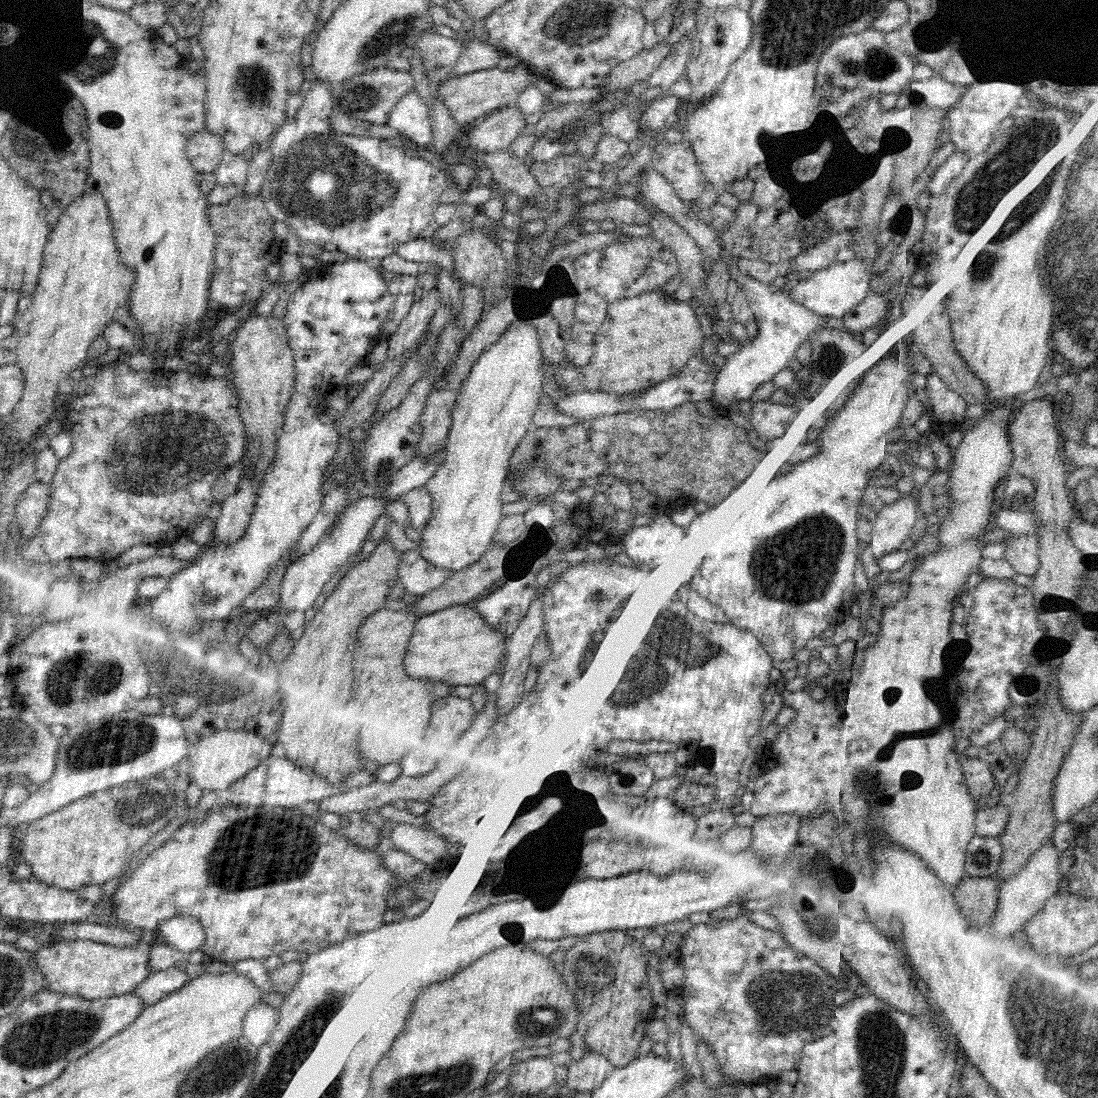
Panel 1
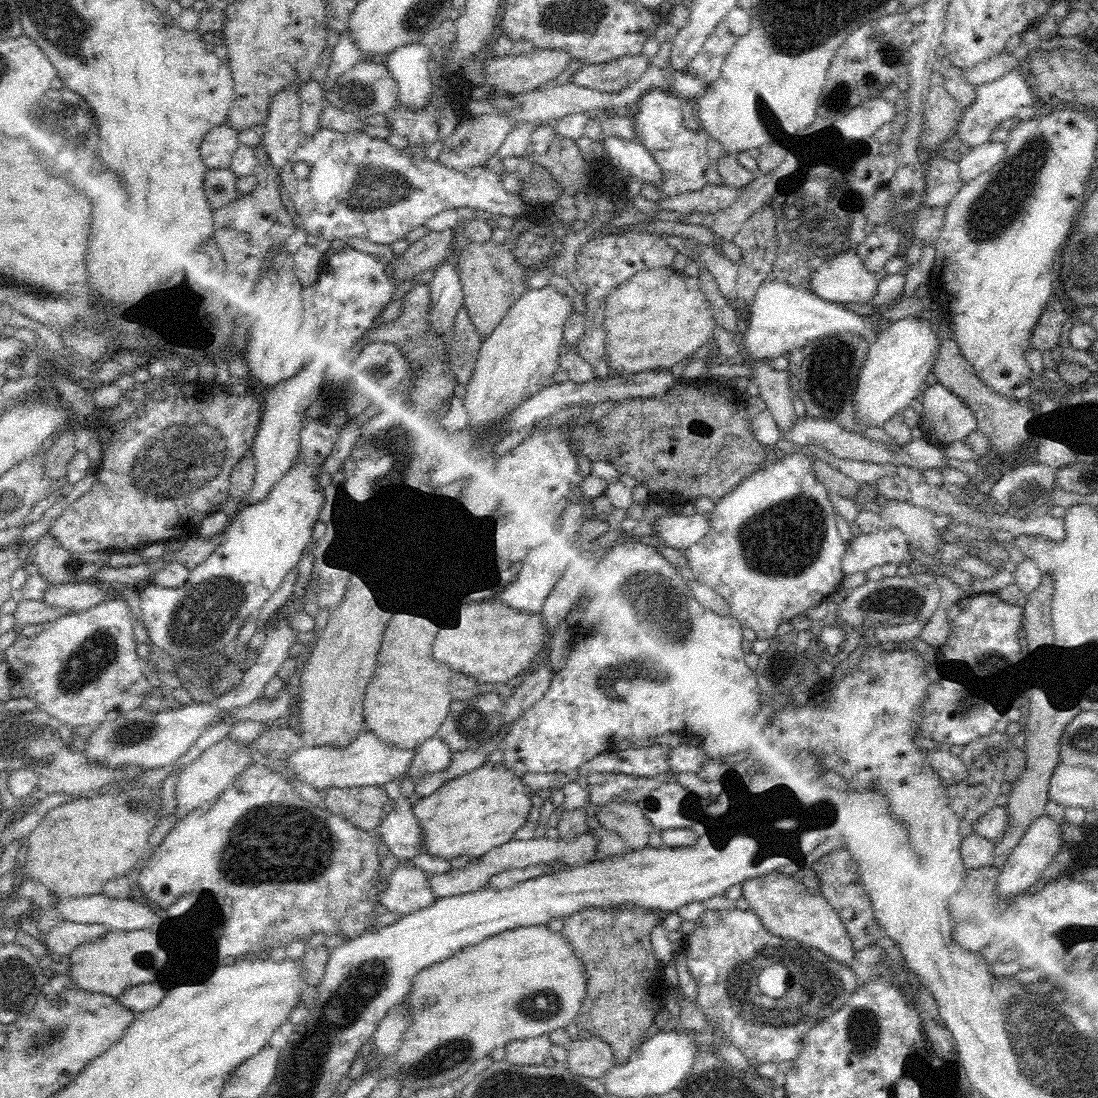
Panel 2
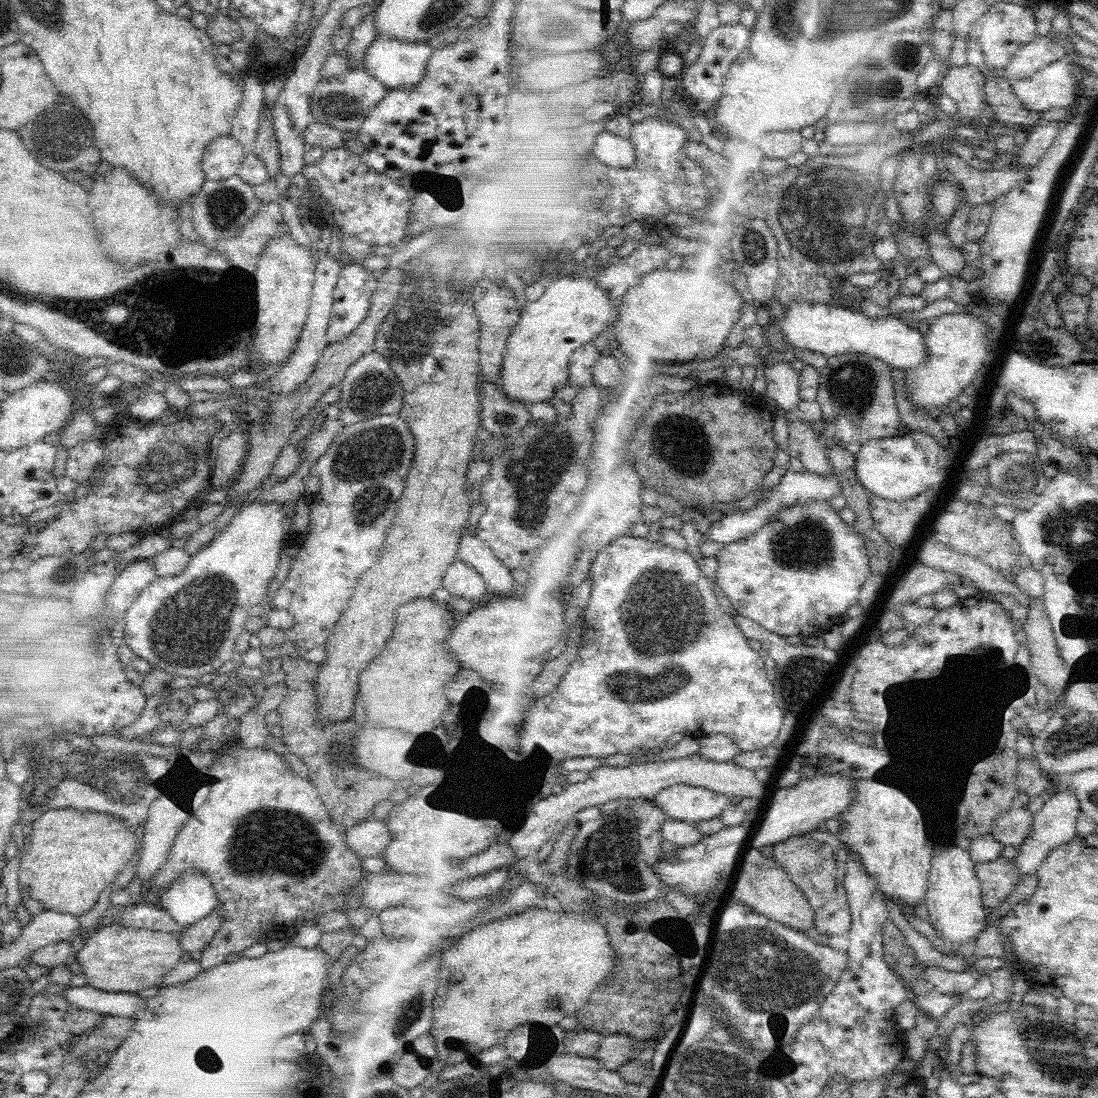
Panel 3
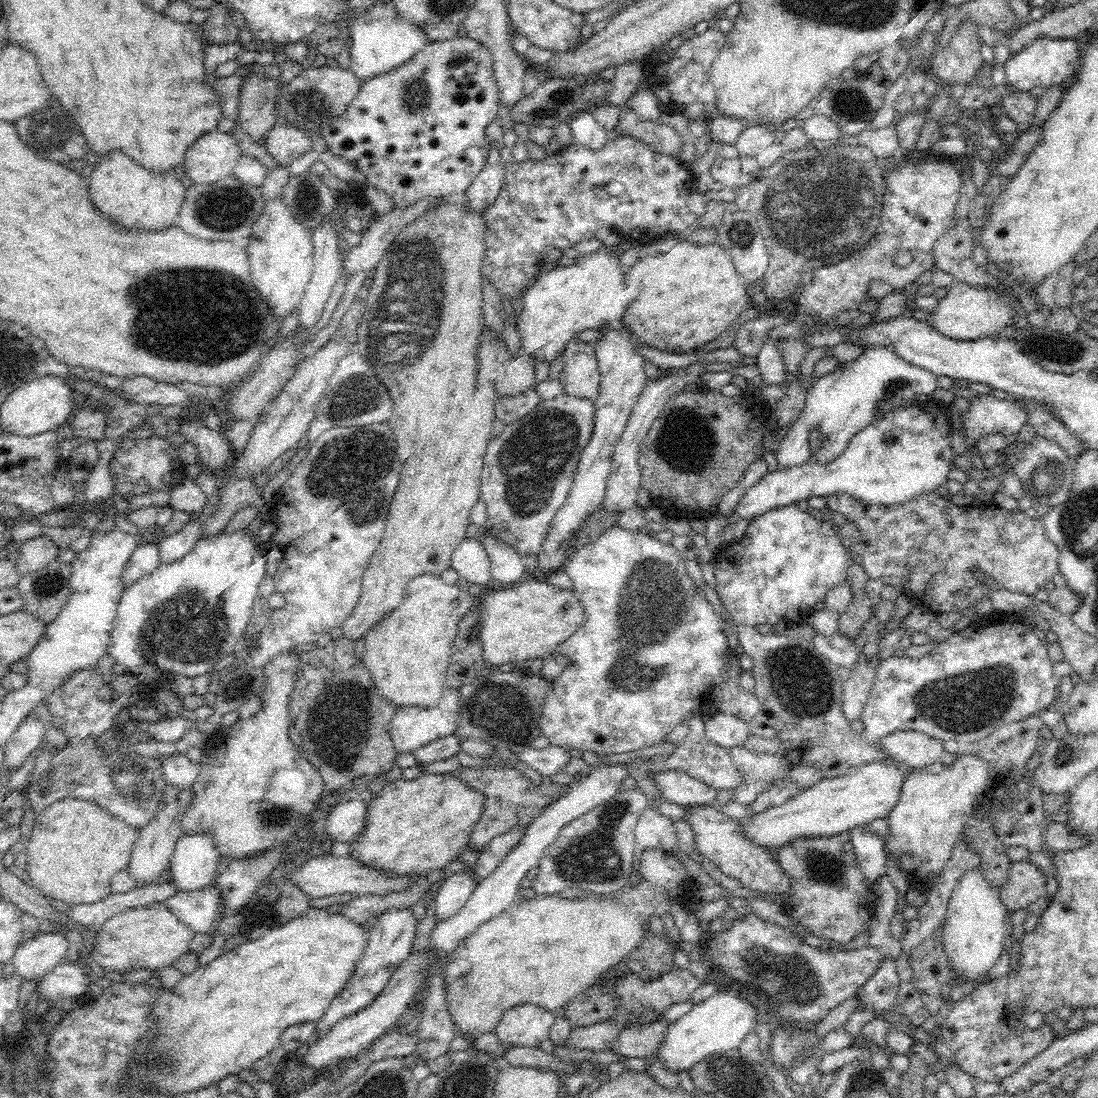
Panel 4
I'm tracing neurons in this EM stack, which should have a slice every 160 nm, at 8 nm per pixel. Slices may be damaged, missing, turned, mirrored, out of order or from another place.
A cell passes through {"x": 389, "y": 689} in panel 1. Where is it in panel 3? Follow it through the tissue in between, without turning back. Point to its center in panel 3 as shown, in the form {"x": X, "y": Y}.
{"x": 404, "y": 690}

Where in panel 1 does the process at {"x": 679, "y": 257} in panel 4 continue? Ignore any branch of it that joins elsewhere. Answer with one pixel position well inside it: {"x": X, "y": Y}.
{"x": 646, "y": 339}

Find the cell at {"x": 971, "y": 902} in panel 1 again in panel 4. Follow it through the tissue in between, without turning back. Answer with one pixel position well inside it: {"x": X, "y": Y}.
{"x": 1026, "y": 885}

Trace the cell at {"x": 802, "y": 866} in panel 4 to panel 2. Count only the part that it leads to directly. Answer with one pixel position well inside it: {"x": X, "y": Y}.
{"x": 840, "y": 883}

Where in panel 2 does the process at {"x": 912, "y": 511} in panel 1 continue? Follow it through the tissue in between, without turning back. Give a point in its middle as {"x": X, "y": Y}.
{"x": 889, "y": 546}

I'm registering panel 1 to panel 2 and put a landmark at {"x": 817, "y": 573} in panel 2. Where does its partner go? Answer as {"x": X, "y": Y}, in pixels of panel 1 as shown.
{"x": 825, "y": 596}

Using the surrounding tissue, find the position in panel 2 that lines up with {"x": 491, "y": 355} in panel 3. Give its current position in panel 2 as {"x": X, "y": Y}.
{"x": 482, "y": 342}

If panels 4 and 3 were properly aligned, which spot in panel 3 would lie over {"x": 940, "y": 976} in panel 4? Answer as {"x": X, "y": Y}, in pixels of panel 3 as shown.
{"x": 926, "y": 972}

